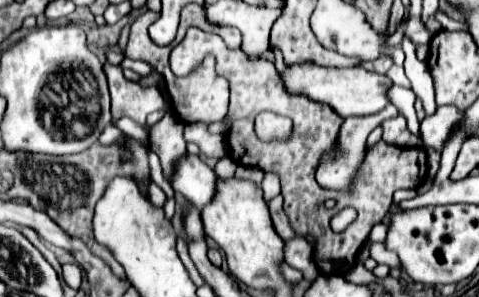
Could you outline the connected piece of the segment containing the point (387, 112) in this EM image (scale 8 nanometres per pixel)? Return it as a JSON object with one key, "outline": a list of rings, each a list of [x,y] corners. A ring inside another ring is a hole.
{"outline":[[[387,105],[383,111],[379,113],[373,113],[373,115],[365,115],[365,117],[347,117],[341,125],[341,131],[339,131],[339,143],[335,147],[333,153],[325,155],[319,169],[317,169],[317,183],[321,187],[327,187],[327,189],[347,189],[351,179],[353,179],[353,173],[359,169],[363,157],[365,157],[365,149],[367,149],[367,135],[377,127],[381,125],[385,119],[393,119],[397,117],[397,109],[393,105]]]}

